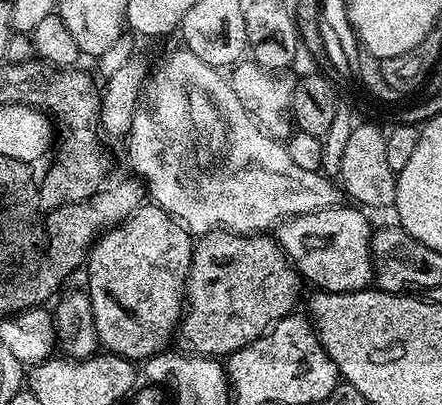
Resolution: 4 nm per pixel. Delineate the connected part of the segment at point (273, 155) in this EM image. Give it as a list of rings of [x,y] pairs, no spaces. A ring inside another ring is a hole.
[[[186,48],[178,49],[150,67],[125,139],[127,158],[145,187],[146,197],[154,205],[195,236],[217,229],[263,236],[274,231],[284,219],[340,205],[340,187],[319,170],[306,170],[293,164],[286,145],[268,136],[255,123],[241,100],[237,100],[230,81],[224,75],[222,78],[216,67],[197,60]]]

